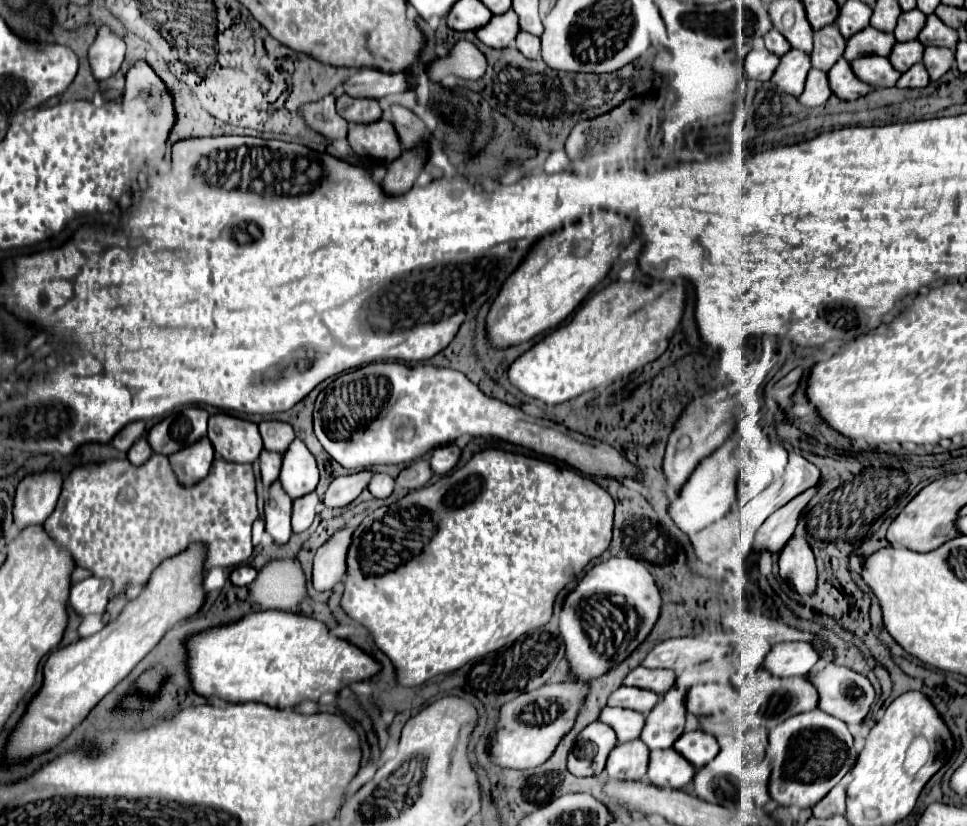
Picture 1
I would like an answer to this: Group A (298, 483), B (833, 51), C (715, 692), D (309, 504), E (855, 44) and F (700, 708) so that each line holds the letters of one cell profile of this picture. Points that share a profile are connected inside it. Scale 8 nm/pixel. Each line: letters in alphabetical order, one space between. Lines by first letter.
A
B
C F
D
E

